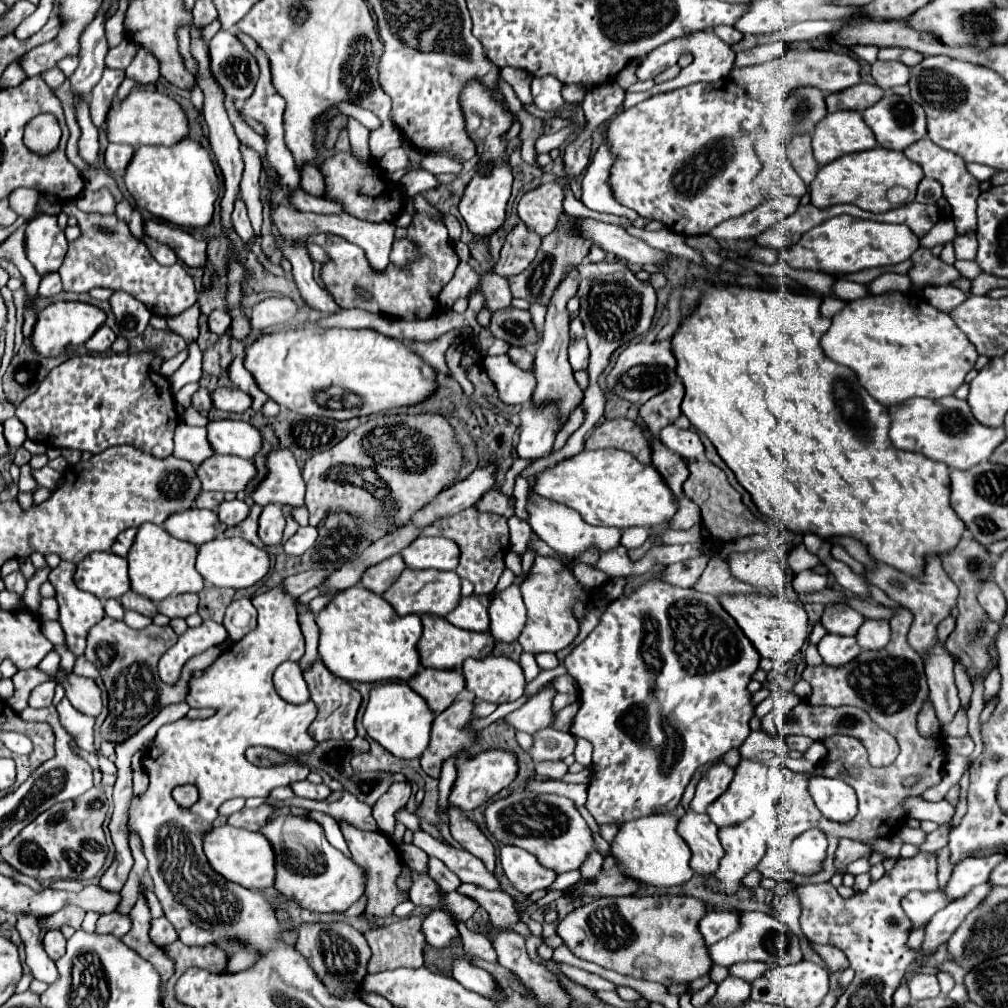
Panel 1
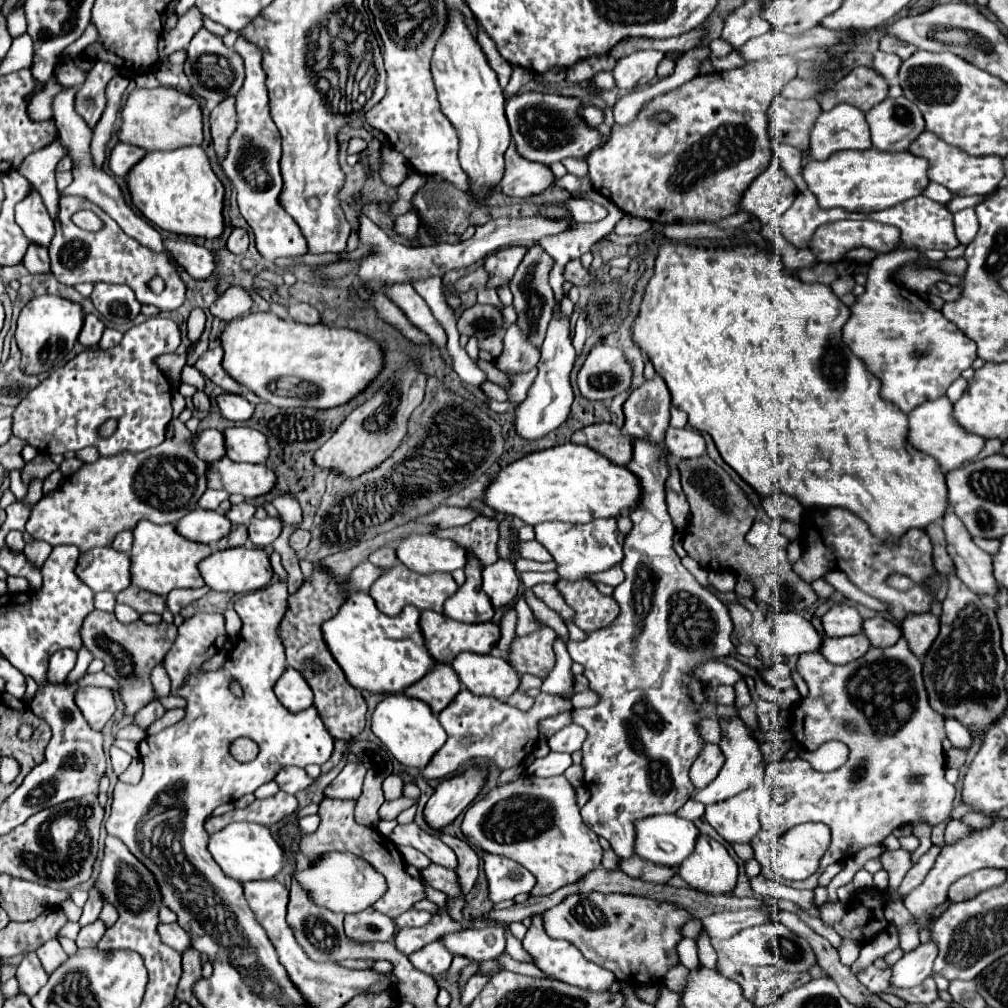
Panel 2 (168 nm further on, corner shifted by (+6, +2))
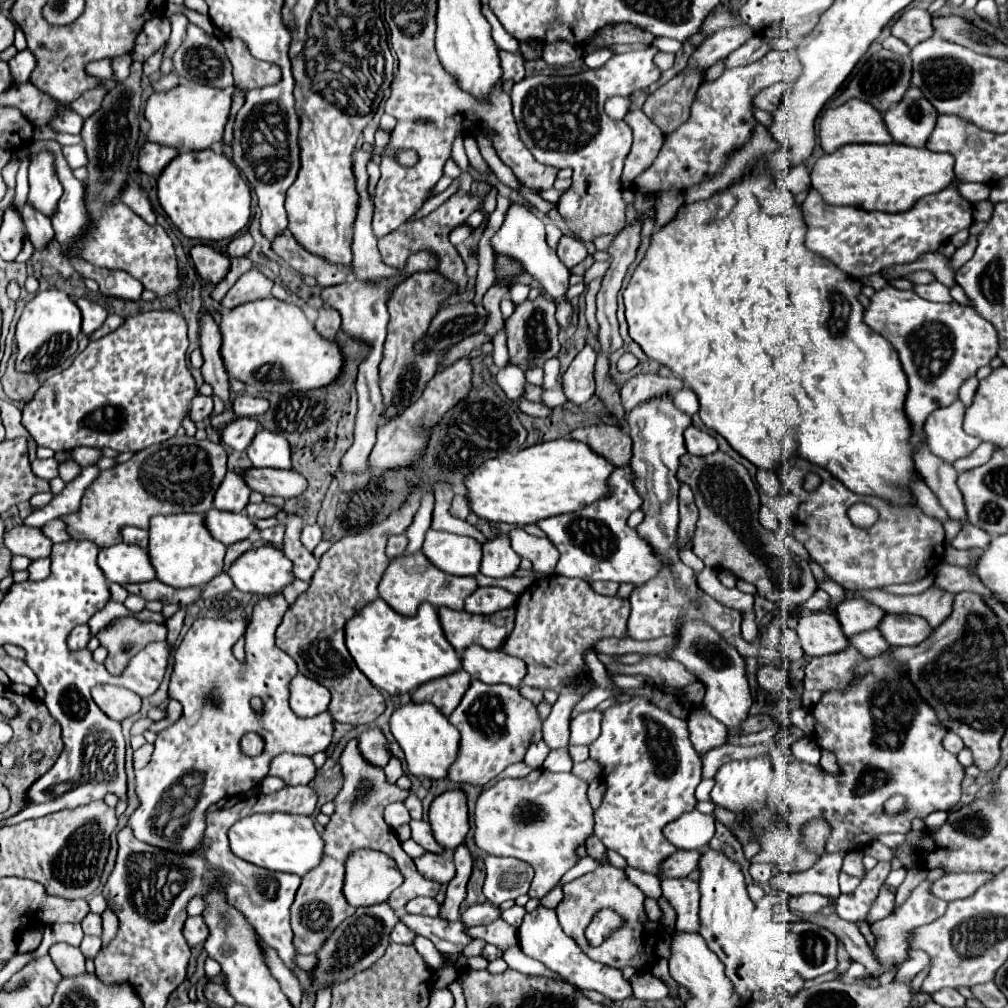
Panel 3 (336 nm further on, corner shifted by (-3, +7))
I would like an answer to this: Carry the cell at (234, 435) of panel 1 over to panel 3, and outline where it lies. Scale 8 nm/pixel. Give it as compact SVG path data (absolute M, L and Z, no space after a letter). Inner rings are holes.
M260 430L248 446L248 458L254 468L282 468L290 470L290 444L284 436L268 430Z

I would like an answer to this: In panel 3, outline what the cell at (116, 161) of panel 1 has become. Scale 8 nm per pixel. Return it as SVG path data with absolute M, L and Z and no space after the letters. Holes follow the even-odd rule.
M146 142L140 150L140 158L138 158L138 168L142 172L146 172L148 176L160 176L160 172L164 170L164 166L168 166L168 162L172 158L176 158L178 150L170 148L170 146L160 146L160 144L152 144Z

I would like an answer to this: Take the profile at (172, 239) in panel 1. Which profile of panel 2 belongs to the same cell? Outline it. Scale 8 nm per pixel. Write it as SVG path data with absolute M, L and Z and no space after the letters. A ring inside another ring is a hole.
M165 239L165 247L173 255L177 265L181 265L193 279L207 279L215 269L211 251L193 241Z

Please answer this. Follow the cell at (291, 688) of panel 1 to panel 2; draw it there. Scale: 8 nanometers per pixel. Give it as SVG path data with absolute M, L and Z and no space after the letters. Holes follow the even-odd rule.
M287 667L285 673L281 675L281 679L277 681L275 695L293 713L303 711L303 709L313 705L311 687L307 685L305 677L299 671L291 669L291 667Z

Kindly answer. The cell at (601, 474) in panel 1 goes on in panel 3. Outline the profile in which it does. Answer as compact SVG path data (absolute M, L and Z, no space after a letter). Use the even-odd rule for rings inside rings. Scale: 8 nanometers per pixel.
M550 440L530 448L522 448L516 454L504 452L492 460L484 460L480 468L474 468L464 480L468 490L466 500L470 510L488 522L506 522L514 526L526 526L548 516L576 512L582 506L596 502L608 494L608 476L612 464L592 452L588 446L576 440Z

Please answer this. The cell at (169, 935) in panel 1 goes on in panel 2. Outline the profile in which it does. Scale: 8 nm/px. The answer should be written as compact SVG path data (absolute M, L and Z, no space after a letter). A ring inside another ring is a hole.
M159 923L157 933L159 933L159 937L161 937L161 941L163 941L165 945L173 947L173 949L175 949L175 951L179 951L179 953L183 953L185 949L189 949L189 947L191 947L187 933L185 933L177 923L169 923L169 925Z

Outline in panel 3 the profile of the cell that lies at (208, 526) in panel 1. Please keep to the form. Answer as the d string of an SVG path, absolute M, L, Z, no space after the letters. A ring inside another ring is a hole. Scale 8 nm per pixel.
M216 508L206 512L206 524L210 534L226 546L250 538L250 534L256 530L254 522L246 514L220 512Z

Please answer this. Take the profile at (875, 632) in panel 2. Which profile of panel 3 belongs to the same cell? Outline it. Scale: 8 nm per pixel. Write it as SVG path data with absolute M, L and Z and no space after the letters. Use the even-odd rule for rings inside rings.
M886 614L880 624L880 632L890 646L916 646L930 636L932 628L920 616Z

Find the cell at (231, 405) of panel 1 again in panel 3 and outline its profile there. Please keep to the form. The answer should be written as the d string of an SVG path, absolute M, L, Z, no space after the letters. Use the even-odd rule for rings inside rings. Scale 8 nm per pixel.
M236 396L234 398L234 414L238 418L260 416L266 410L268 410L268 400L266 398L252 398L252 396Z

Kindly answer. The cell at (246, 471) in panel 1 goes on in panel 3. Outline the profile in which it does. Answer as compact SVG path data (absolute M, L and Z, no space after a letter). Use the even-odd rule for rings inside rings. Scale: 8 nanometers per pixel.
M250 468L244 472L248 486L264 496L296 498L304 492L308 482L294 470L272 470L272 468Z

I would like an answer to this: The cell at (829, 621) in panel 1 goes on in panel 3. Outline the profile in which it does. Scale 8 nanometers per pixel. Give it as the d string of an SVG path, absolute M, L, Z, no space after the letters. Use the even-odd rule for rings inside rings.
M844 600L836 606L836 616L846 636L854 636L872 628L878 628L886 612L866 600Z

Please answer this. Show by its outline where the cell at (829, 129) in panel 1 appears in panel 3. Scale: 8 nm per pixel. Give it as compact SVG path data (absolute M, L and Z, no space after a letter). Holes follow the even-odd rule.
M856 98L848 100L848 104L842 104L838 108L826 108L820 116L820 146L826 154L852 142L868 142L868 144L890 144L892 142L888 128L884 128L882 114L876 108L872 108L868 102L862 102Z

